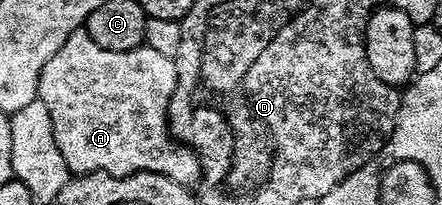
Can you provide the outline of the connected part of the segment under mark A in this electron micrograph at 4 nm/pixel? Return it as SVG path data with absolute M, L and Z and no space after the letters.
M84 29L72 31L67 37L67 41L63 41L59 53L55 53L55 57L51 57L51 61L47 61L47 65L43 65L43 73L39 77L39 89L37 90L37 98L41 99L42 103L46 105L51 115L51 127L54 129L55 143L59 147L59 152L63 155L70 173L79 176L90 175L93 171L106 171L109 175L122 176L133 175L136 171L150 171L151 173L171 177L171 181L192 188L201 178L201 162L197 160L197 155L192 147L178 143L169 132L169 102L175 93L176 80L177 65L175 60L171 57L163 57L163 53L159 53L156 49L144 45L126 51L103 49L103 45L95 45L95 41L91 41L91 37Z

